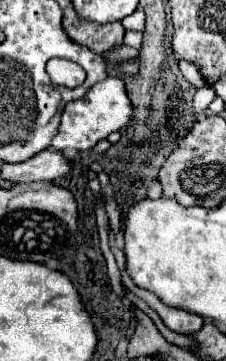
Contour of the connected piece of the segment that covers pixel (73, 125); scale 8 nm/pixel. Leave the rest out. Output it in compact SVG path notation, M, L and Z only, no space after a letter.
M106 77L104 81L96 83L82 99L68 103L62 111L62 123L58 135L54 137L52 149L76 149L86 151L92 149L98 141L106 139L112 131L124 129L134 117L134 105L128 97L126 85L122 77Z

